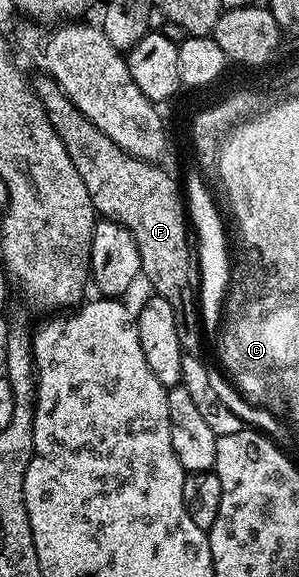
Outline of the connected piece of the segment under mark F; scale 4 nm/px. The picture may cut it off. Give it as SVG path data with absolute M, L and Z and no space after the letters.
M40 74L38 76L39 80L36 78L34 80L33 86L35 88L35 92L37 93L37 97L41 101L41 105L45 105L45 113L49 117L49 121L53 125L53 129L57 129L57 137L61 137L61 141L65 145L65 153L69 153L69 161L73 161L74 167L77 169L77 173L81 173L81 181L85 181L85 189L89 189L89 197L93 201L93 205L95 206L96 212L102 218L105 219L114 219L116 223L120 223L121 225L125 225L129 229L129 233L133 233L133 237L137 241L137 253L141 253L141 275L145 280L148 279L151 282L151 291L156 295L160 295L161 297L165 297L165 301L169 301L169 305L173 305L173 313L177 317L177 337L181 337L181 345L183 346L184 352L187 353L195 353L200 349L199 347L199 331L201 332L201 320L200 320L200 303L198 298L193 297L193 291L191 295L191 277L193 281L193 247L190 243L187 244L187 231L189 232L189 216L187 211L185 210L185 199L181 194L180 184L177 182L175 184L175 179L170 175L167 171L162 171L161 166L152 165L150 162L141 159L135 159L129 153L125 151L123 148L119 148L113 141L109 139L93 123L93 121L89 120L85 117L84 113L81 113L79 109L77 109L76 105L65 95L65 93L61 89L61 85L57 83L55 79L52 79L47 74Z

